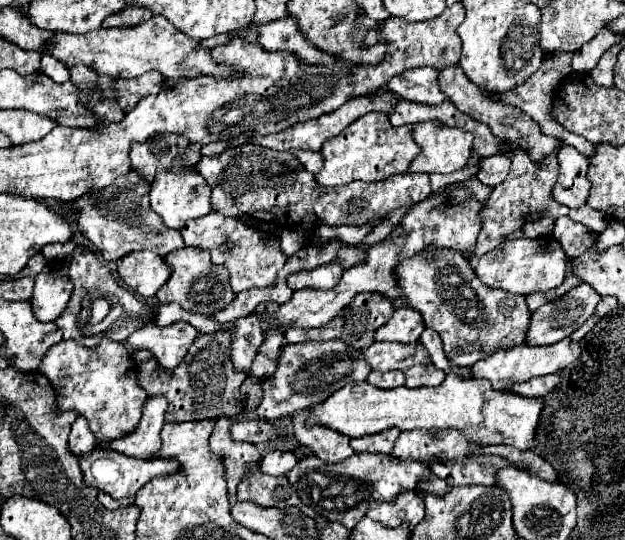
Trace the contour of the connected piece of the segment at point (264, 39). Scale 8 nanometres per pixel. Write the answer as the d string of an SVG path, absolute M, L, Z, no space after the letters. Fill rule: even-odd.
M286 16L282 20L258 24L258 44L266 52L290 52L304 64L320 64L330 66L334 64L334 56L320 52L298 28L298 20L294 16Z

